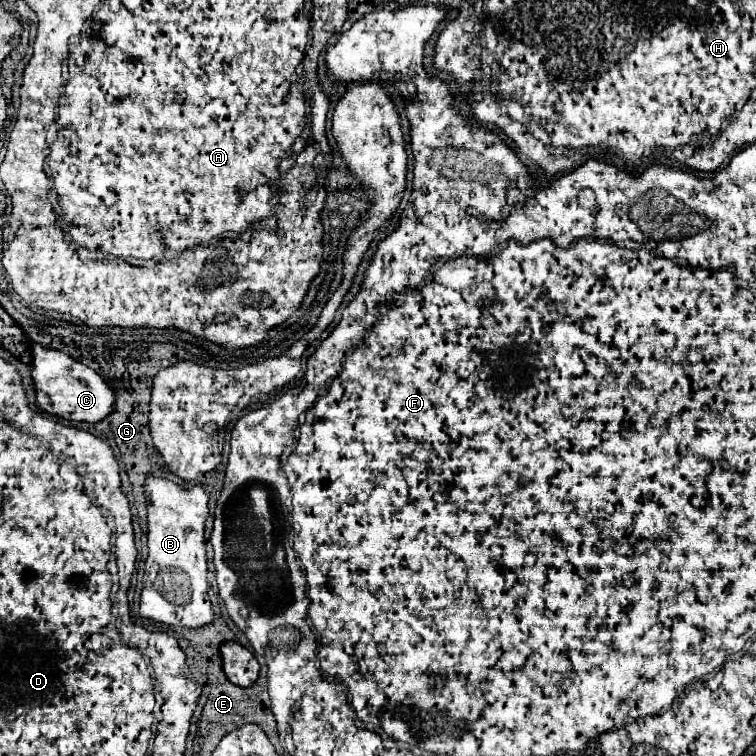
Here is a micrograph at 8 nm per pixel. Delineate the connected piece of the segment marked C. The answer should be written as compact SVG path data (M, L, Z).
M31 344L31 378L37 406L53 416L71 422L99 422L113 410L115 396L109 384L95 370L83 366L61 350Z

